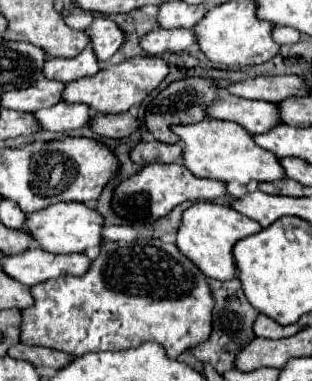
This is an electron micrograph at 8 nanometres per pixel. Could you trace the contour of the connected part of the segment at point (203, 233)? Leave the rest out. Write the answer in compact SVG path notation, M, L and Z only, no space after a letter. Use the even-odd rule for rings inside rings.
M196 202L182 214L182 226L178 228L176 244L208 278L226 280L226 278L236 278L238 274L232 256L234 244L260 230L262 226L258 226L258 222L246 218L244 214L240 214L230 206L222 206L216 202Z

